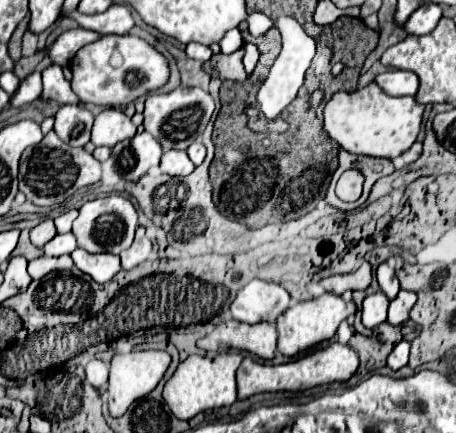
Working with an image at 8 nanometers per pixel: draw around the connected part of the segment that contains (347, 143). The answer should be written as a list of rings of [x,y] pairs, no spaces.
[[[369,84],[365,88],[359,88],[355,92],[337,92],[331,96],[331,100],[325,104],[323,110],[325,116],[325,132],[339,142],[339,146],[351,154],[367,154],[375,158],[395,158],[411,148],[411,144],[417,140],[419,128],[421,128],[421,116],[423,116],[423,104],[417,104],[413,96],[389,96],[385,94],[377,84]]]

